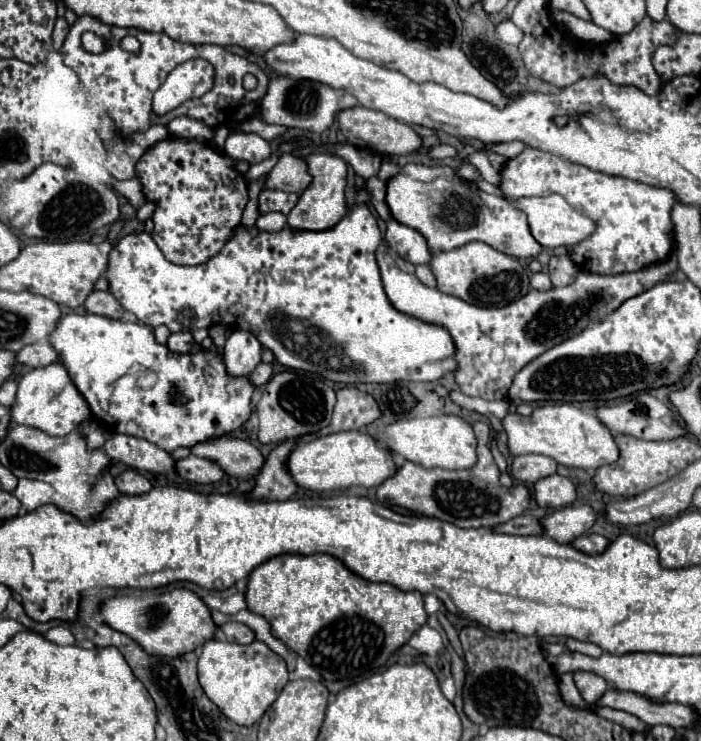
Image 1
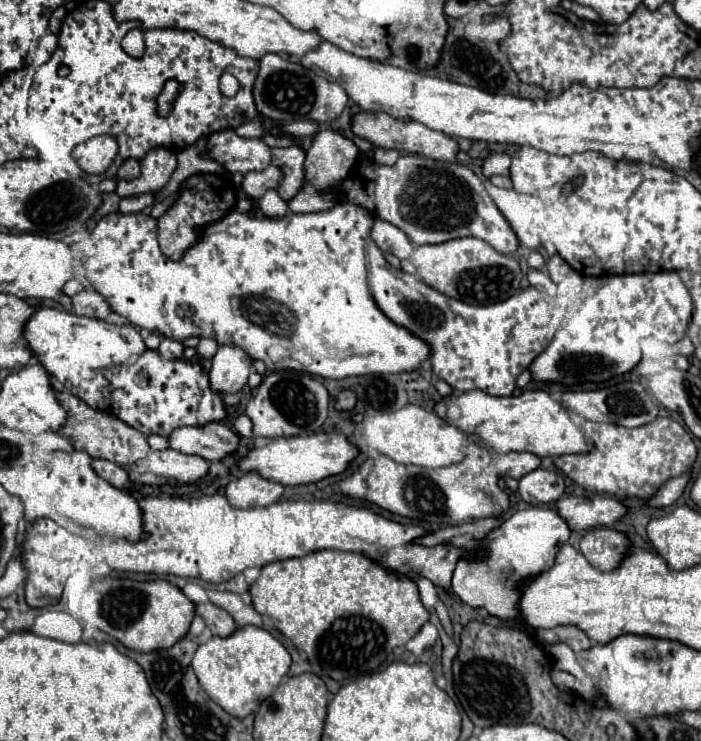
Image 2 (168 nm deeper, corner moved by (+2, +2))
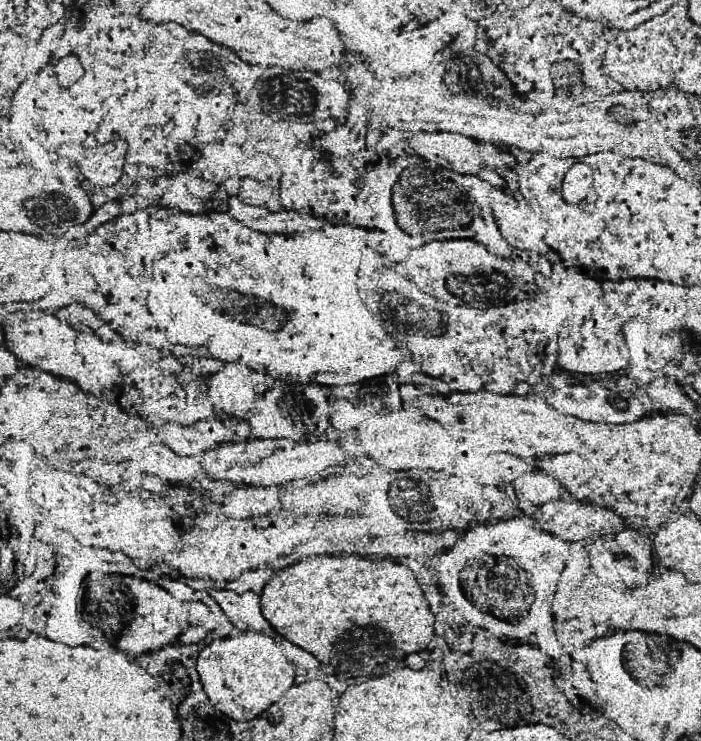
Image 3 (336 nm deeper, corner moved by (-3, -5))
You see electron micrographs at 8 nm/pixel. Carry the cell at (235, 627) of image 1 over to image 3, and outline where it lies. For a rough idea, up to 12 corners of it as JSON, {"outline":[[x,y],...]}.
{"outline":[[202,601],[188,603],[190,623],[210,633],[218,627]]}

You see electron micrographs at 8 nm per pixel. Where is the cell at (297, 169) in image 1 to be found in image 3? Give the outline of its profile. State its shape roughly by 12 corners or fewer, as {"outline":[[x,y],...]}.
{"outline":[[246,177],[242,181],[244,203],[266,205],[274,189]]}

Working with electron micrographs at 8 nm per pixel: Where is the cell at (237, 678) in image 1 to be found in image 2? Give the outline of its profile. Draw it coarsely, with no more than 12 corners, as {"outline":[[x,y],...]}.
{"outline":[[241,626],[193,656],[207,696],[245,718],[289,672],[267,630]]}

